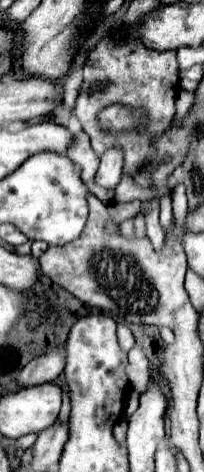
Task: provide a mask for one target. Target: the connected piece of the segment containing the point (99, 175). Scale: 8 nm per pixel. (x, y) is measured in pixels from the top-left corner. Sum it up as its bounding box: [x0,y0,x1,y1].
[94,149,122,189]

